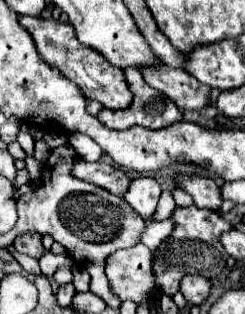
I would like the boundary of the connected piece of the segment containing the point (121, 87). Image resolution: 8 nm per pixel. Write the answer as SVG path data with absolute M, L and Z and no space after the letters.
M21 16L19 22L33 36L39 56L45 58L45 62L51 68L57 68L75 86L79 86L79 90L83 92L83 96L87 100L97 100L103 104L103 108L109 108L109 110L121 110L121 108L127 108L131 104L133 94L127 86L123 70L109 66L109 62L103 58L103 54L95 54L95 50L91 50L89 46L83 46L75 38L75 28L71 24L57 22L53 18L43 20L39 16Z

